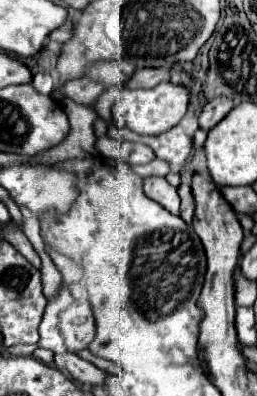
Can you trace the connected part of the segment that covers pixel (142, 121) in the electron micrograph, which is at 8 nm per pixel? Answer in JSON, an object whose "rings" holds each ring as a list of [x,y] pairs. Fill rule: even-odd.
{"rings":[[[161,82],[155,88],[121,88],[113,104],[113,116],[117,122],[139,134],[161,134],[179,124],[191,102],[191,88],[173,82]]]}

